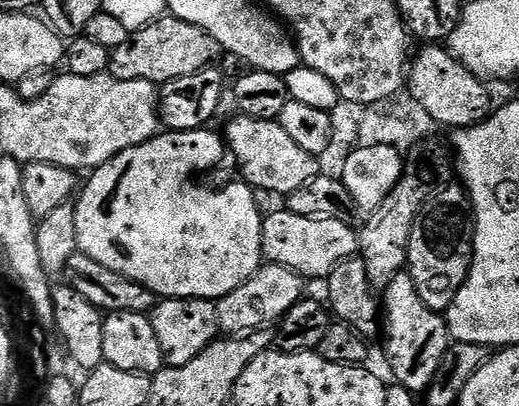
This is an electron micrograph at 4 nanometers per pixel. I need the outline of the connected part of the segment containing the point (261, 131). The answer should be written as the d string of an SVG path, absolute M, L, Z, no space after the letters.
M234 115L226 125L224 141L229 152L230 149L234 152L234 157L242 168L241 180L254 189L280 191L288 195L296 191L296 187L304 187L304 183L319 176L319 162L312 155L308 155L308 151L302 150L300 143L289 137L286 125L281 120L265 121Z

